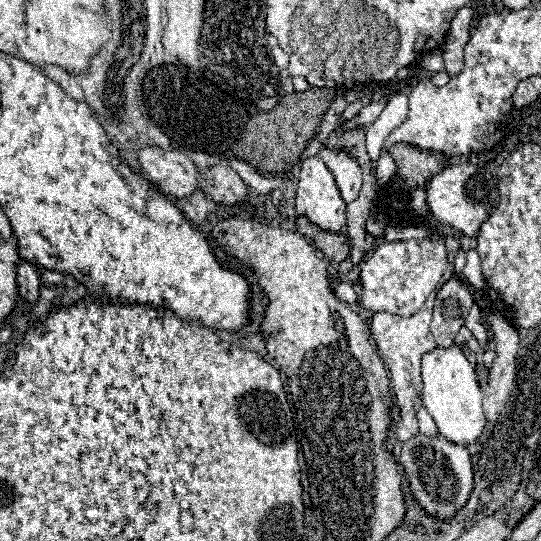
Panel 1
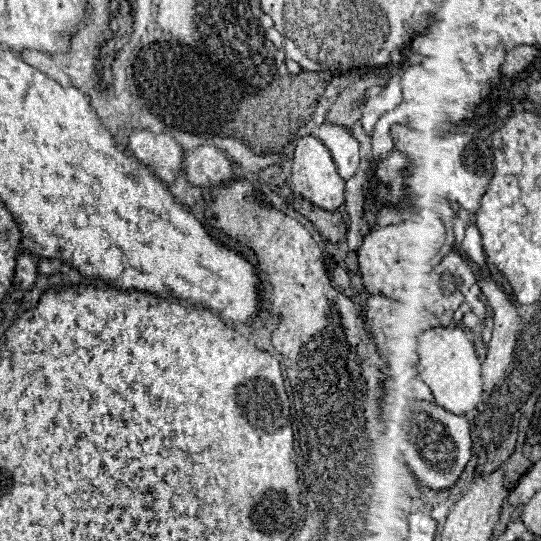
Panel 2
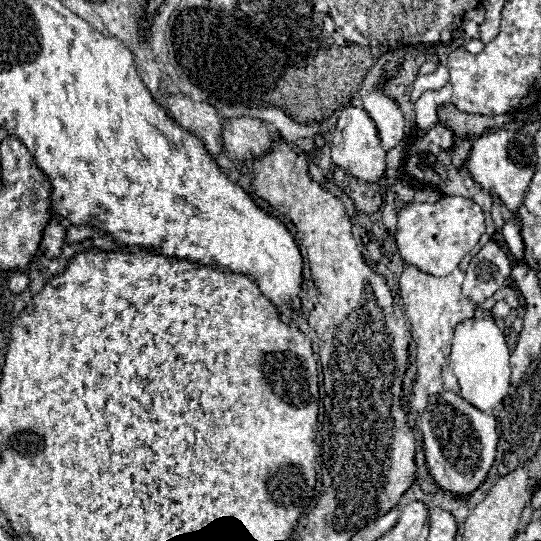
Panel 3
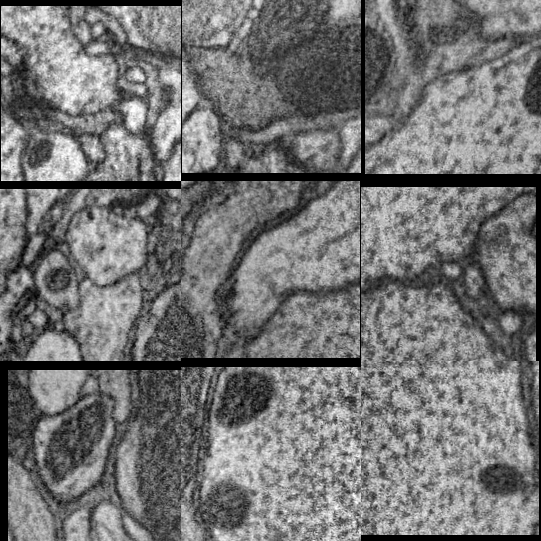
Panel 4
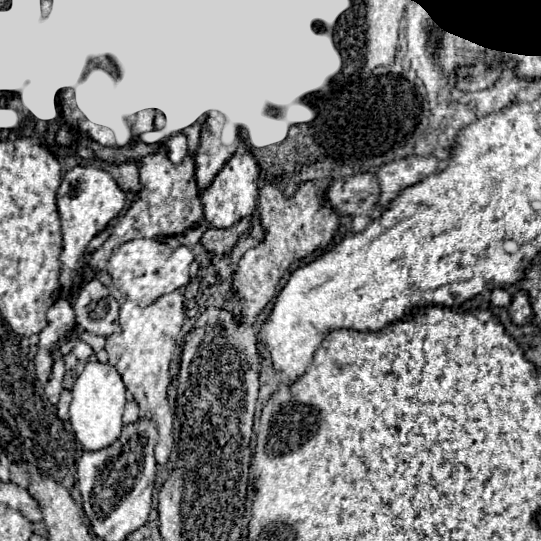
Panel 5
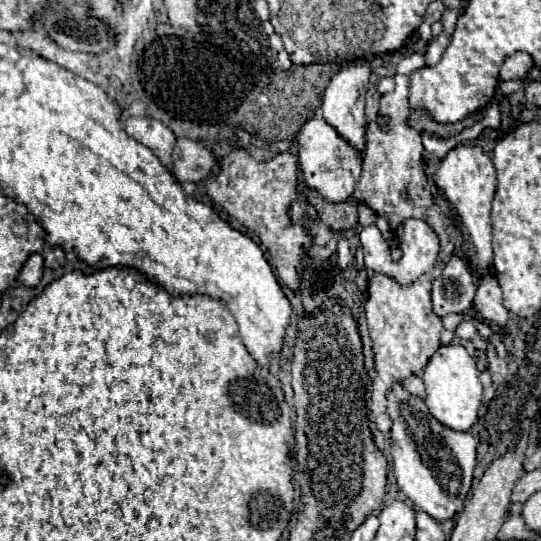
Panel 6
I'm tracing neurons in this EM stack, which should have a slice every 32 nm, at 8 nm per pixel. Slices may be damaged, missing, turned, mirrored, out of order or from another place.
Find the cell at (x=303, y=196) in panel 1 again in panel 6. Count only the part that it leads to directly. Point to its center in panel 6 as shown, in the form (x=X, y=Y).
(x=331, y=165)

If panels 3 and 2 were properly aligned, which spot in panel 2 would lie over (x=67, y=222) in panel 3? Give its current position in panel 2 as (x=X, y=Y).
(x=40, y=256)

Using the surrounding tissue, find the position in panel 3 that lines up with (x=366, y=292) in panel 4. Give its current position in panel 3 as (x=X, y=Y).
(x=174, y=258)

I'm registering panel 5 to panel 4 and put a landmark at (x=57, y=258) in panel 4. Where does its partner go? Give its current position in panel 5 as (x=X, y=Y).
(x=97, y=287)

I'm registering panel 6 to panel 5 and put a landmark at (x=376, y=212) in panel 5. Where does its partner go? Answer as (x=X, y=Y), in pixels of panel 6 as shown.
(x=175, y=178)

